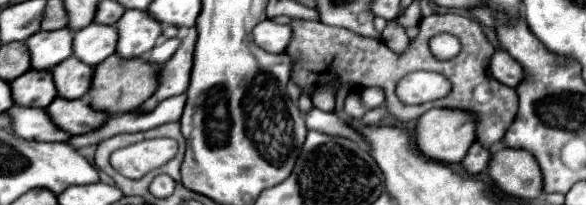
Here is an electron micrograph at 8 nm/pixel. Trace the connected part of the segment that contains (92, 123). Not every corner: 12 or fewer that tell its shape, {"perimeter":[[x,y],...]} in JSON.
{"perimeter":[[56,98],[54,124],[78,136],[108,122],[108,114],[82,100]]}

